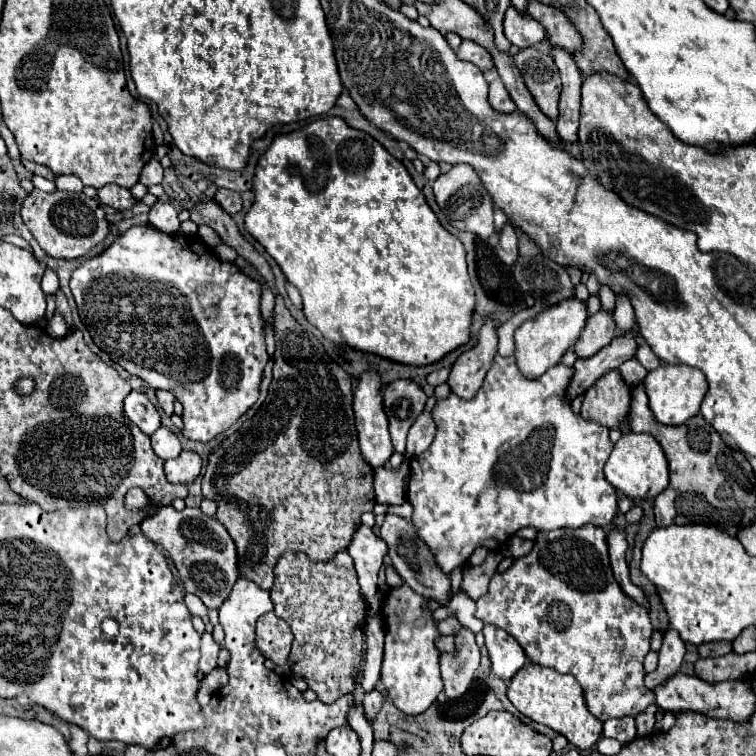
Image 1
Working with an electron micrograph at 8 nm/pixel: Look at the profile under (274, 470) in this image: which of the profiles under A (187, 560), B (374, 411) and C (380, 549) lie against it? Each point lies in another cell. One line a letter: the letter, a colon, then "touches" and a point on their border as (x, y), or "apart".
A: touches (232, 540)
B: touches (357, 433)
C: touches (352, 536)

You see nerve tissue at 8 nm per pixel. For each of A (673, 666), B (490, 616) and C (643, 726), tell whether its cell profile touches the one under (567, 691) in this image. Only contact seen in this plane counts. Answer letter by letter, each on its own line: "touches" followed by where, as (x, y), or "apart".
A: apart
B: touches (578, 684)
C: apart

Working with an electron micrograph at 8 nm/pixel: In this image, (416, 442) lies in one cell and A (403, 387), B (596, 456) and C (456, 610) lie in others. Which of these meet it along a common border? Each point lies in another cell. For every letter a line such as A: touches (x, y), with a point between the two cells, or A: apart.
A: touches (411, 426)
B: touches (434, 435)
C: apart

